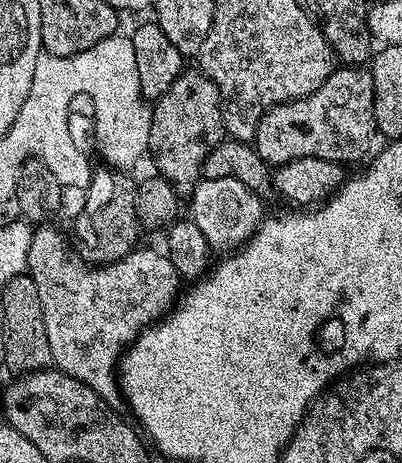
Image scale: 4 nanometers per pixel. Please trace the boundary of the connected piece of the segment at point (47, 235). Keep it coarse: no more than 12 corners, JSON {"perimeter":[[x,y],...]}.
{"perimeter":[[53,226],[32,232],[54,368],[102,401],[117,362],[174,306],[166,252],[94,266]]}

